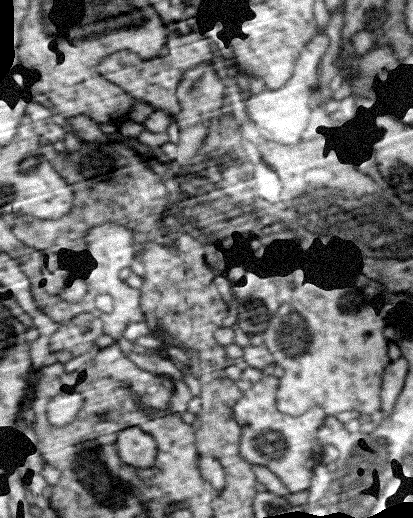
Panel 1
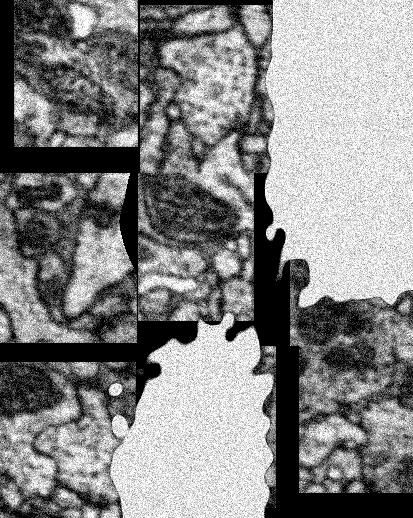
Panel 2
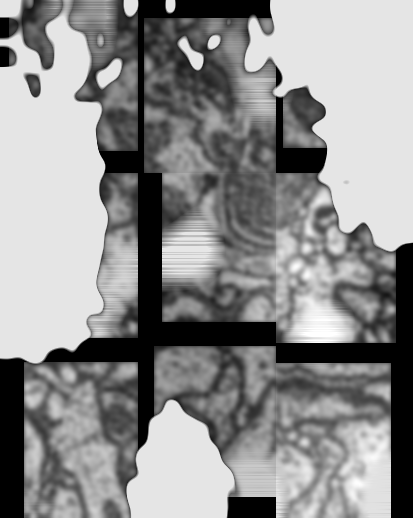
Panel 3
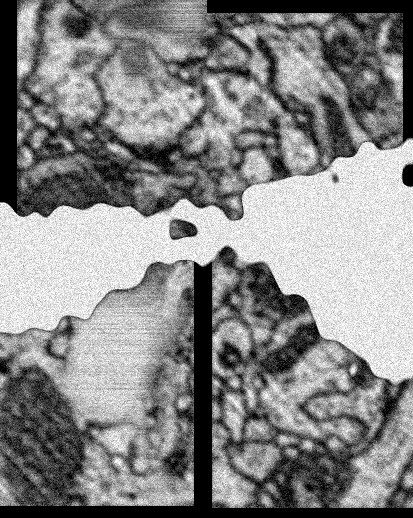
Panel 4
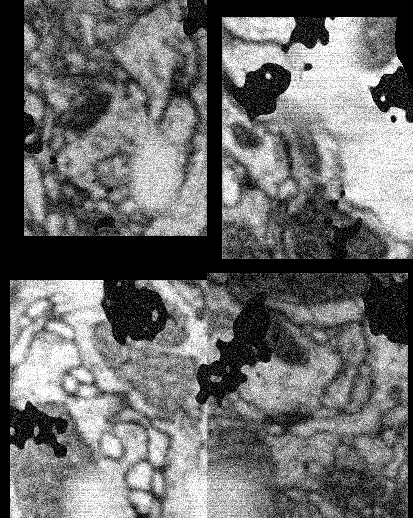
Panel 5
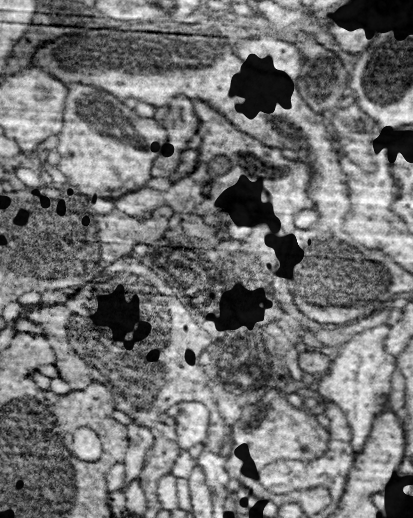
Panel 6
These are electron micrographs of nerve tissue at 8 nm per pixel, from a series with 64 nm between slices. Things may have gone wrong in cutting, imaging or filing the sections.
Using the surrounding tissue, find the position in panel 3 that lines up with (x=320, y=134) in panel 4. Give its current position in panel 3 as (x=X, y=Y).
(x=90, y=495)

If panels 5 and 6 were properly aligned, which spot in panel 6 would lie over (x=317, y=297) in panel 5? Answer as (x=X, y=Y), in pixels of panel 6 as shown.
(x=142, y=71)

